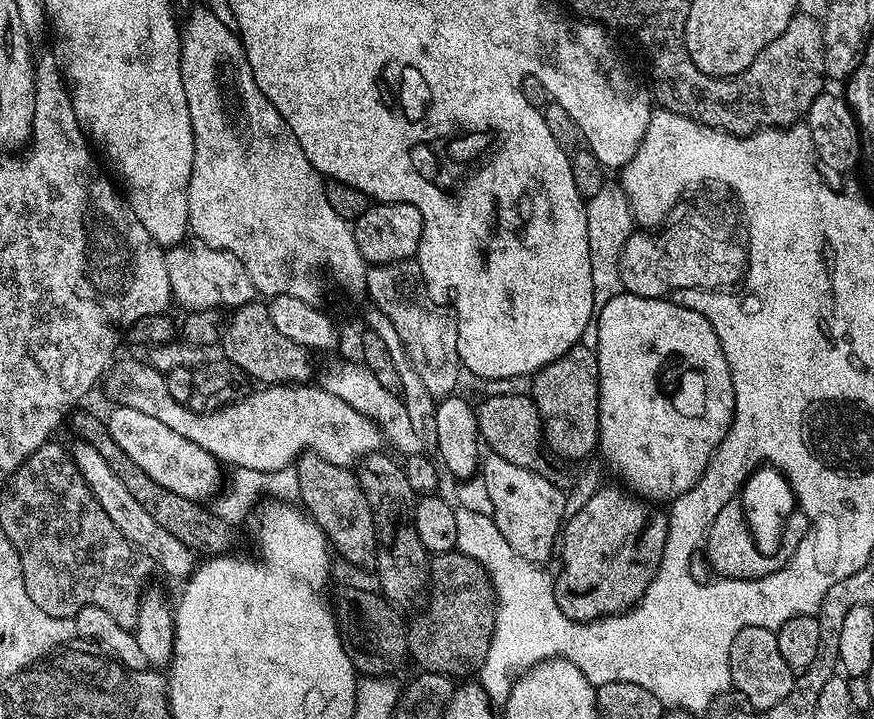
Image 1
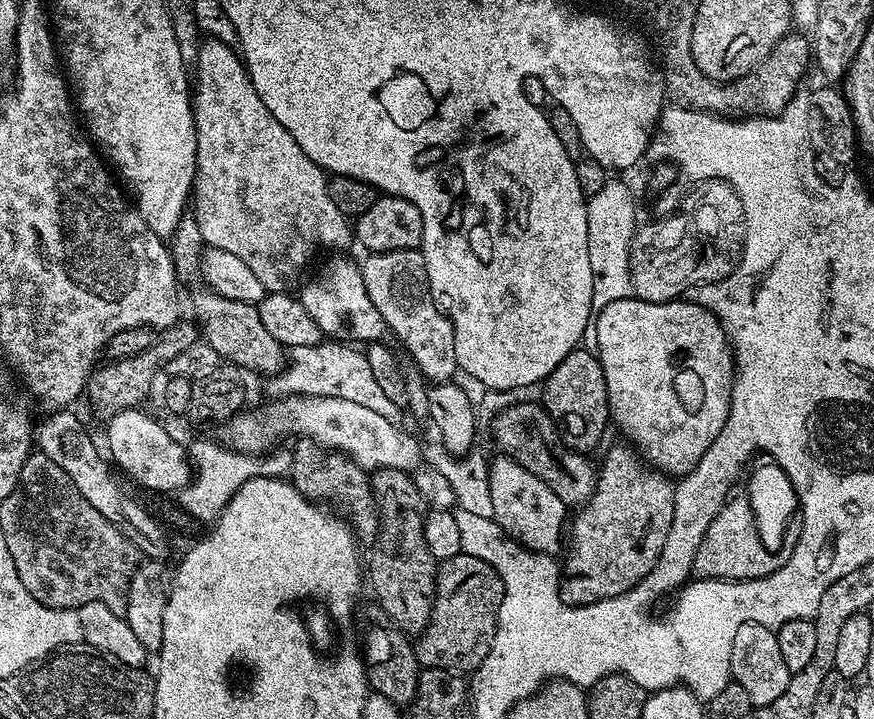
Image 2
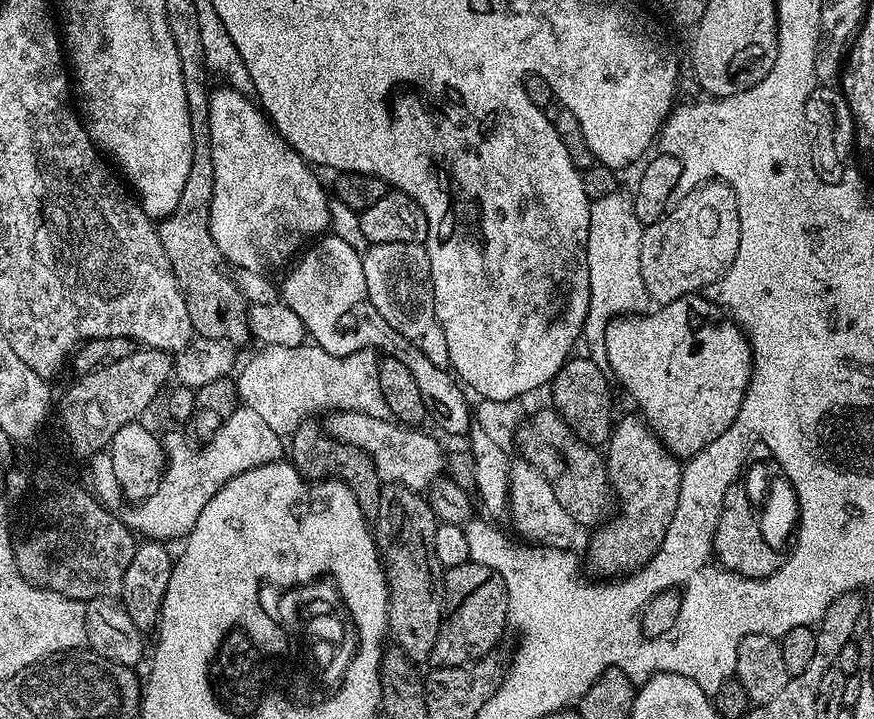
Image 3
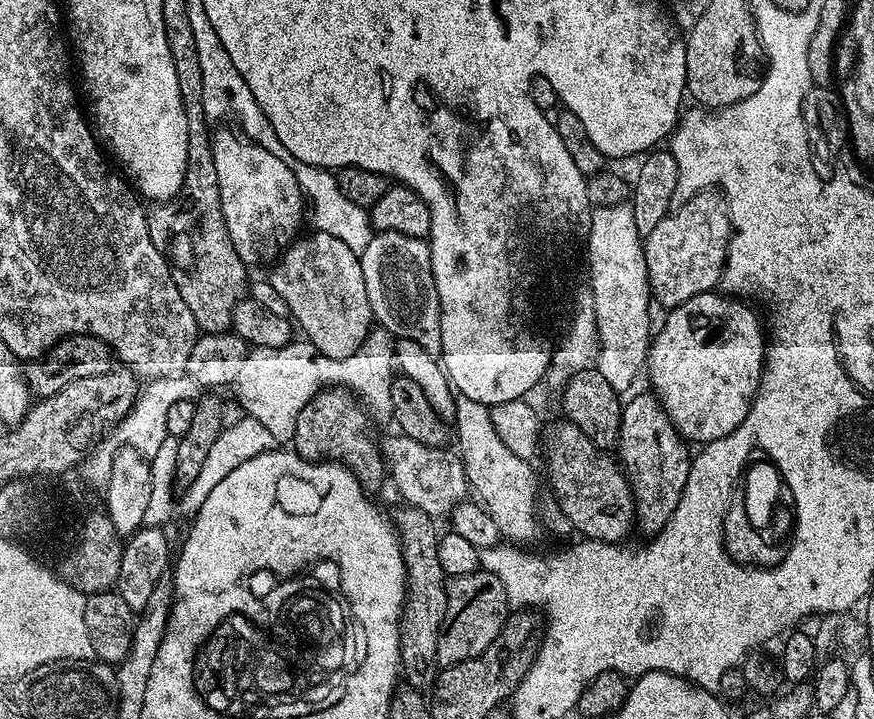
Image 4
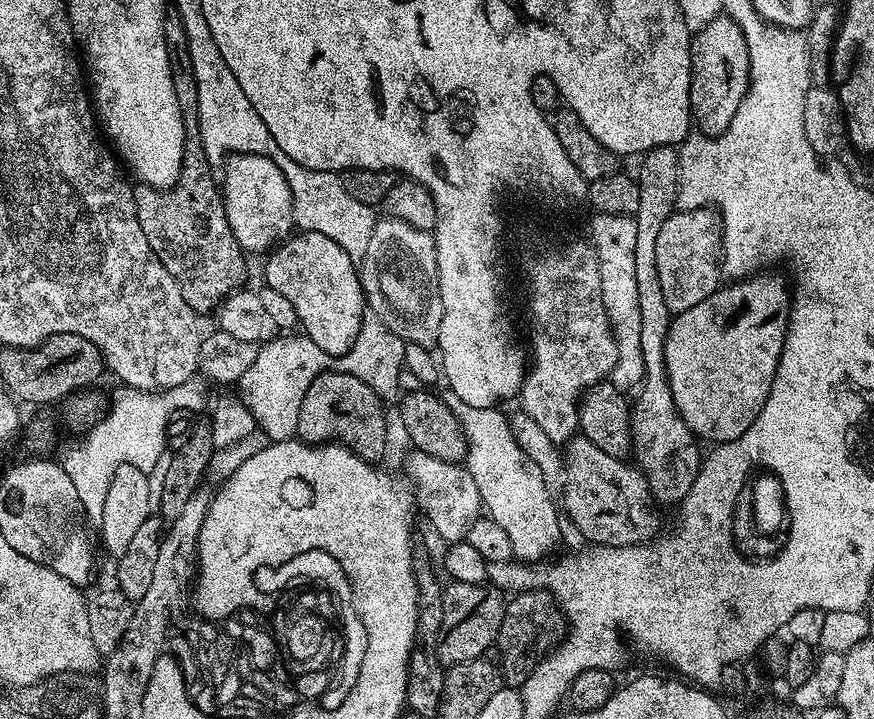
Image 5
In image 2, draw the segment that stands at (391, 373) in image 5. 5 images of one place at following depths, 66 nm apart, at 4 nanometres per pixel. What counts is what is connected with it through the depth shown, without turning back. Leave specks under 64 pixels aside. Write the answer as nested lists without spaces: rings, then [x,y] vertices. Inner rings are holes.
[[[328,346],[324,348],[293,348],[286,360],[286,367],[275,377],[272,388],[280,398],[289,396],[325,396],[326,398],[347,398],[350,402],[358,402],[369,410],[382,414],[382,418],[393,422],[399,421],[401,405],[390,402],[386,394],[382,394],[374,373],[370,370],[370,362],[366,362],[363,351],[356,346]]]

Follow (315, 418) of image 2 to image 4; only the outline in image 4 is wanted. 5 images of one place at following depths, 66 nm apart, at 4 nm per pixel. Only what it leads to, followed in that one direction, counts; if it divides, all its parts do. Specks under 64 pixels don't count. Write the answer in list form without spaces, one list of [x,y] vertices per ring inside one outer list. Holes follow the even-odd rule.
[[[395,434],[382,444],[382,455],[390,484],[400,491],[405,505],[422,510],[433,518],[451,517],[452,505],[461,504],[470,496],[470,472],[451,452],[451,447],[435,448],[403,434]]]

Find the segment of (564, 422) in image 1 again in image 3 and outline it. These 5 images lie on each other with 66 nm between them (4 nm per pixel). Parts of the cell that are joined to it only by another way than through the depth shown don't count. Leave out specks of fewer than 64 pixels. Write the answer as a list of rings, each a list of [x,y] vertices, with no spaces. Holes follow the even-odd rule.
[[[569,358],[552,379],[550,385],[551,407],[567,422],[570,430],[579,440],[585,440],[593,446],[607,445],[608,437],[612,435],[614,427],[612,392],[608,389],[609,377],[606,375],[605,369],[597,366],[592,359],[576,359]]]

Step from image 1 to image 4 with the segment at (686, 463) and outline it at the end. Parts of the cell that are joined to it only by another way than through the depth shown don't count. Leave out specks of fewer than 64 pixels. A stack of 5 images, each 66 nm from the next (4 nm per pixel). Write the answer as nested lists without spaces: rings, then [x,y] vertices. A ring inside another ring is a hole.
[[[716,290],[698,294],[694,298],[682,302],[665,315],[668,317],[664,320],[664,329],[661,332],[659,329],[648,345],[646,377],[648,376],[649,382],[652,383],[649,384],[651,391],[656,393],[656,399],[659,400],[660,405],[666,410],[666,414],[672,419],[673,426],[676,427],[684,440],[691,442],[693,445],[696,443],[696,446],[703,446],[733,432],[746,418],[750,402],[755,399],[756,393],[760,391],[760,379],[764,374],[764,358],[766,355],[766,328],[765,325],[764,328],[760,325],[759,314],[748,304],[751,303],[740,298],[733,298],[727,294],[721,294]]]

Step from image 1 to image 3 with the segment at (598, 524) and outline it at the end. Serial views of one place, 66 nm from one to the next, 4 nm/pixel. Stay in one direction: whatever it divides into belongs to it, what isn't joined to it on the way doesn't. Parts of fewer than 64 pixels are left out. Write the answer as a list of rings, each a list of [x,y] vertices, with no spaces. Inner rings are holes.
[[[639,415],[624,416],[615,421],[612,435],[606,445],[606,463],[608,465],[608,482],[612,486],[615,499],[620,499],[620,513],[616,517],[605,519],[595,529],[592,541],[588,544],[588,564],[604,578],[619,578],[637,572],[642,565],[648,564],[650,558],[661,548],[662,540],[669,530],[669,524],[678,508],[678,495],[681,490],[683,465],[672,454],[656,433],[648,427]]]

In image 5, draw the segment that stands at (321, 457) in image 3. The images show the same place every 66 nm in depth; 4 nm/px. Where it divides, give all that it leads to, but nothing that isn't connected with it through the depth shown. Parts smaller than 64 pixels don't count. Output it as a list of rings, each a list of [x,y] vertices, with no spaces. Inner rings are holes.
[[[331,370],[318,374],[314,382],[310,382],[310,390],[306,390],[306,398],[302,398],[298,410],[298,430],[296,436],[305,444],[343,444],[358,458],[369,462],[380,462],[384,451],[388,448],[388,420],[384,417],[385,401],[362,378],[354,378],[349,372],[333,372]]]

